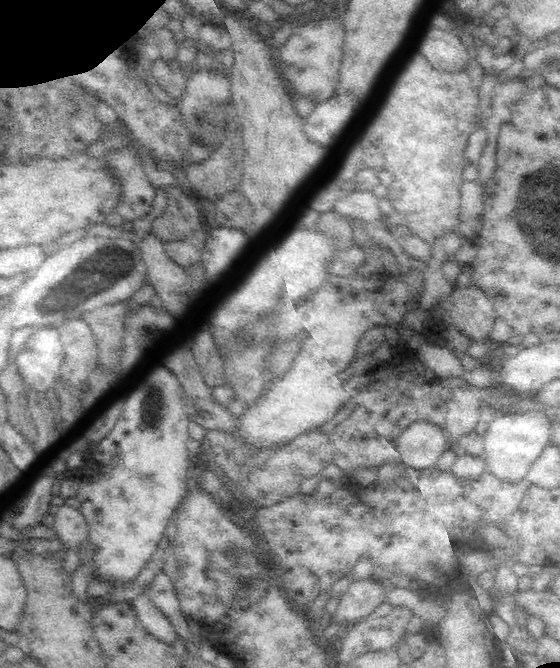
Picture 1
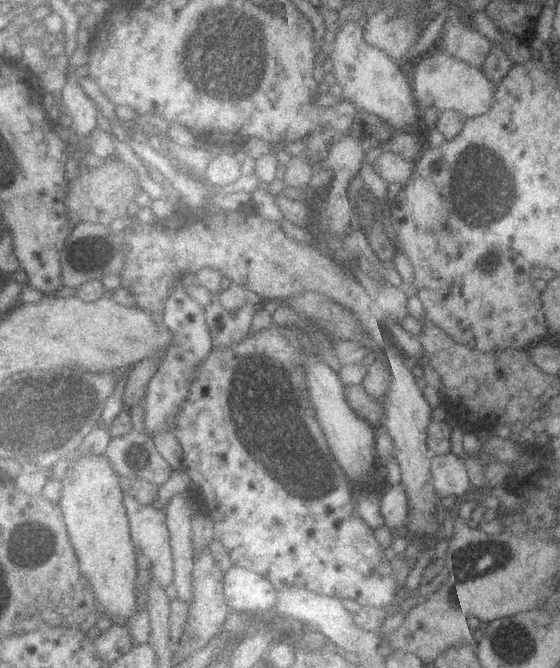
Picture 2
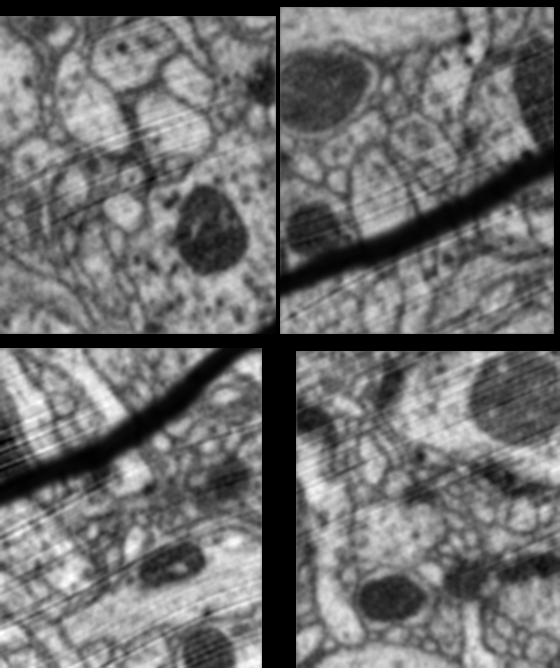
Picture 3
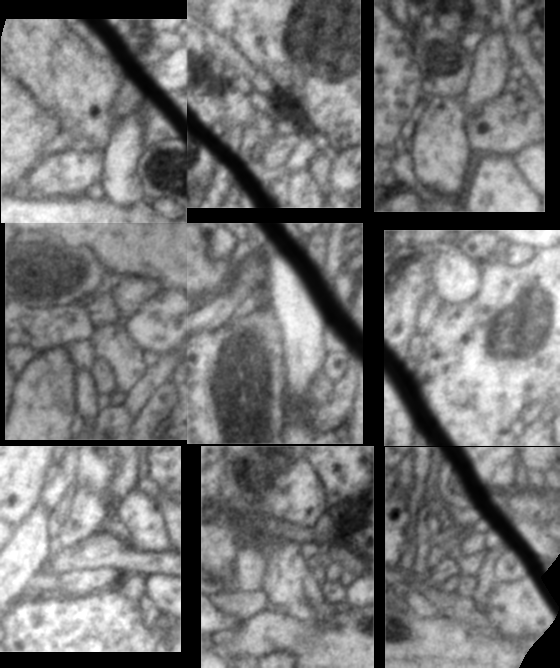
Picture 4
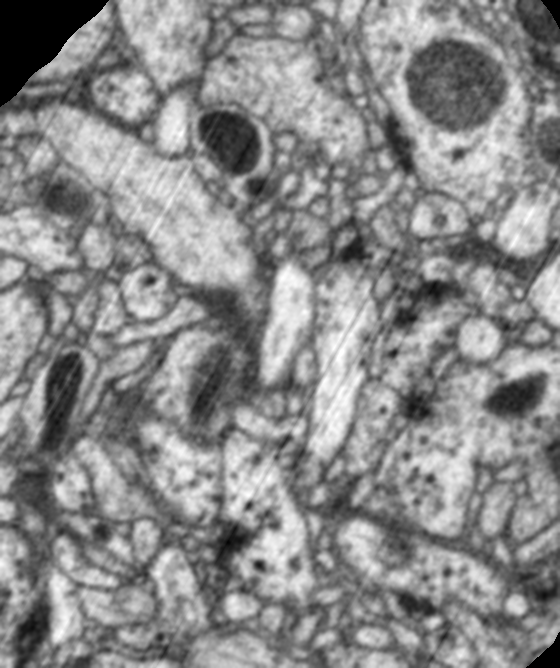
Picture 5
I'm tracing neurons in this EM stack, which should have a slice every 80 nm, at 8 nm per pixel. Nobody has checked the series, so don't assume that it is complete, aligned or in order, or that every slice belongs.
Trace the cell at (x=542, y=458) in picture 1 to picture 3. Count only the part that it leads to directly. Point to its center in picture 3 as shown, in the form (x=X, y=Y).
(x=182, y=76)

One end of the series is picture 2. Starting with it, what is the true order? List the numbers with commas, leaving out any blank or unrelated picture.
2, 3, 4, 5, 1

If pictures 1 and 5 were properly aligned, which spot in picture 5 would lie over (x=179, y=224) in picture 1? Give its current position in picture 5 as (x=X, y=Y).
(x=94, y=299)

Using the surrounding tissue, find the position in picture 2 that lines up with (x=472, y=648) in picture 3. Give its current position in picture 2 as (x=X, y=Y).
(x=173, y=298)

